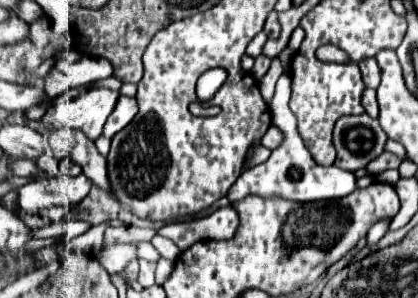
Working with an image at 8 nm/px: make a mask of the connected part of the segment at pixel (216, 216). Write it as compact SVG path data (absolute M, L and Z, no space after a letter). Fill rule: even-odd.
M222 207L222 209L216 209L208 217L166 223L164 227L158 229L158 235L168 237L170 241L174 241L180 247L180 251L186 251L196 241L230 239L230 237L234 237L236 227L238 227L236 211L232 207Z

